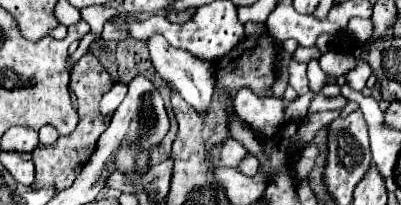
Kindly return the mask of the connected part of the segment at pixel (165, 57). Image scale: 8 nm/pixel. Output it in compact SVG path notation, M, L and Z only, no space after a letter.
M158 34L148 40L148 50L150 50L152 64L154 64L156 72L162 76L162 80L168 82L200 116L206 116L208 114L208 108L210 108L210 102L212 102L212 96L214 96L214 84L216 84L214 62L200 60L200 58L192 56L186 50L172 48L166 42L166 38L164 36L158 36Z

